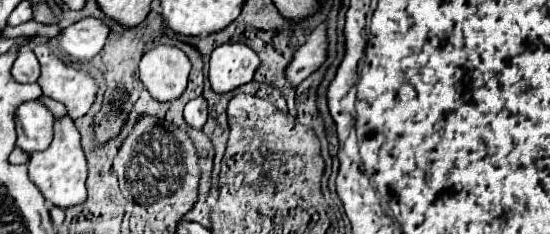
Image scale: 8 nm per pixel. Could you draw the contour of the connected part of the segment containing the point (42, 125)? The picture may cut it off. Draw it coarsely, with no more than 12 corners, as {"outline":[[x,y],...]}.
{"outline":[[43,101],[17,109],[17,147],[43,151],[53,139],[53,113]]}

